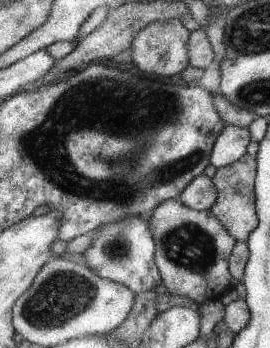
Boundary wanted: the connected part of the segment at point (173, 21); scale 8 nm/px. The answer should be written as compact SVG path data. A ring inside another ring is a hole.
M167 17L157 19L141 27L132 41L129 43L129 55L132 62L148 72L148 74L178 74L187 67L187 39L188 30L182 25L182 20L178 18Z

